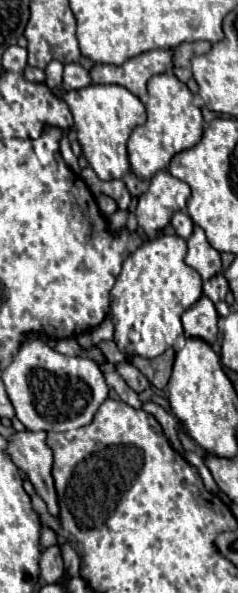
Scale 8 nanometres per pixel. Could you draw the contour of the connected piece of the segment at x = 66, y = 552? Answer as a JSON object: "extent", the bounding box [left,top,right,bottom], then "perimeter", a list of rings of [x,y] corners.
{"extent":[59,543,79,575],"perimeter":[[[63,543],[59,547],[61,547],[61,555],[65,561],[67,575],[79,575],[79,555],[75,553],[75,549],[69,543]]]}

